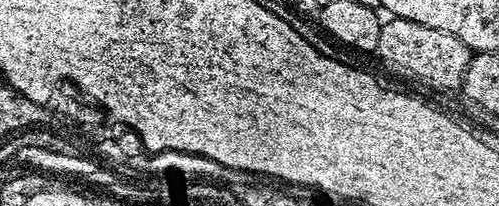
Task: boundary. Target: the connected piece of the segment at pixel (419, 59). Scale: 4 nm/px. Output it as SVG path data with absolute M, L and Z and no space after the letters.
M390 18L382 22L379 33L379 45L375 52L389 67L410 75L413 79L422 79L441 91L457 91L463 77L467 73L467 65L471 52L459 37L451 33L443 33L443 29L427 29L427 25L419 25L415 21Z

